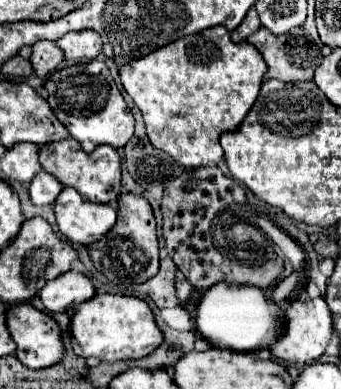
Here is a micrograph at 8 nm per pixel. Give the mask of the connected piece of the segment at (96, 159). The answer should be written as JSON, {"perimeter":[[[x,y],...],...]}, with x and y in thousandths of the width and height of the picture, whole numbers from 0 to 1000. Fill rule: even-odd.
{"perimeter":[[[211,352],[188,357],[188,362],[158,362],[158,368],[135,368],[117,383],[117,424],[129,440],[141,440],[147,450],[158,450],[188,481],[217,481],[229,496],[240,496],[258,517],[276,522],[323,522],[340,527],[346,501],[352,501],[352,481],[358,481],[358,455],[352,455],[352,398],[334,378],[323,373],[293,373],[287,383],[276,383],[264,398],[240,388],[240,378],[229,373],[229,362],[217,362]]]}

